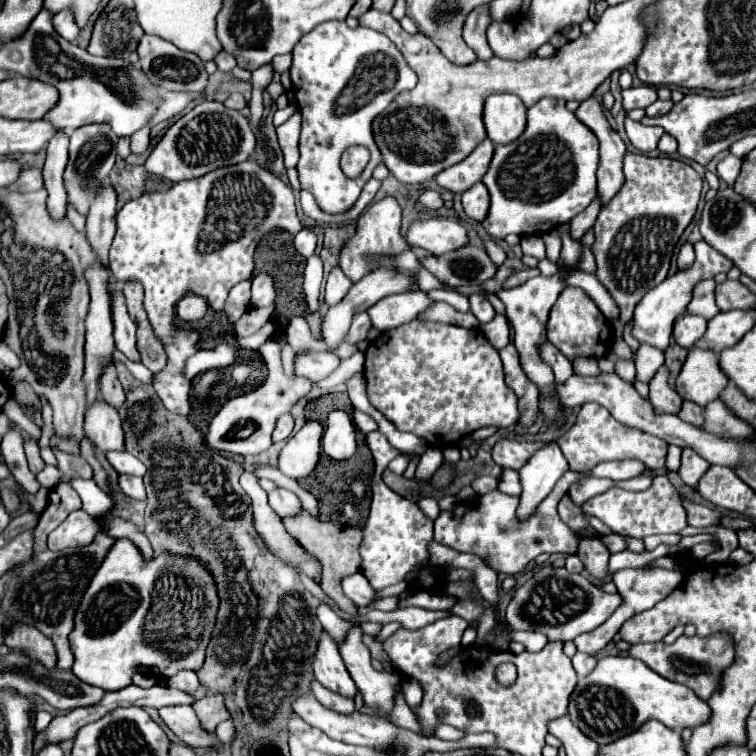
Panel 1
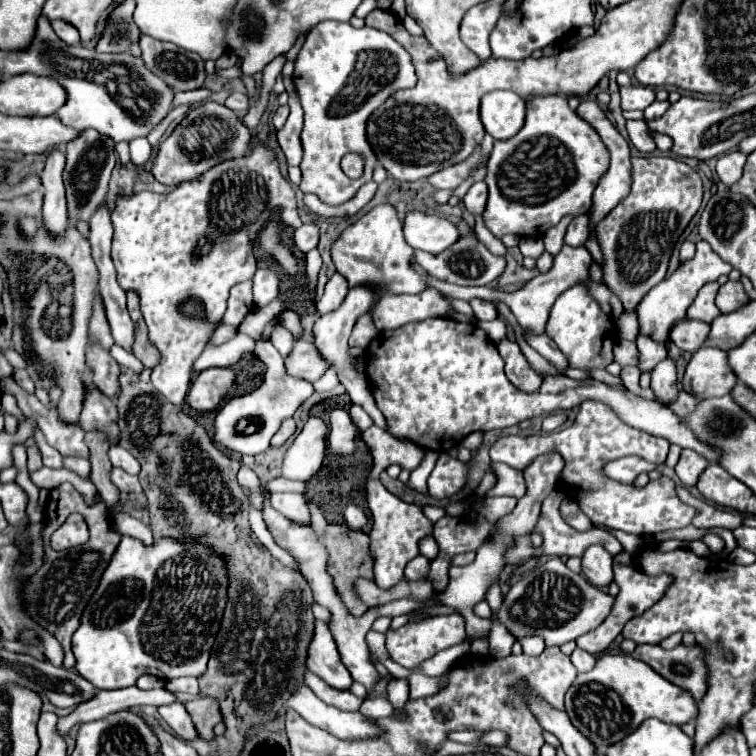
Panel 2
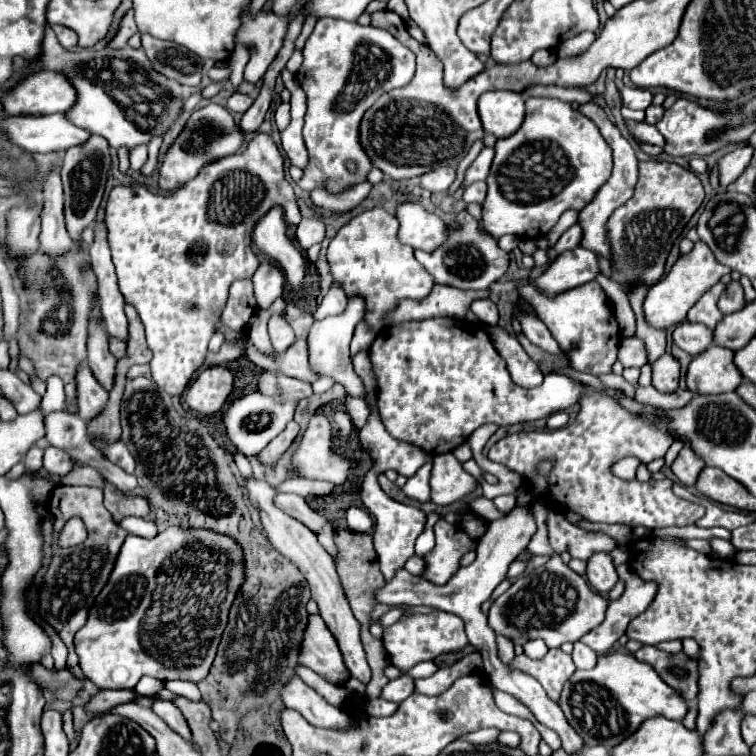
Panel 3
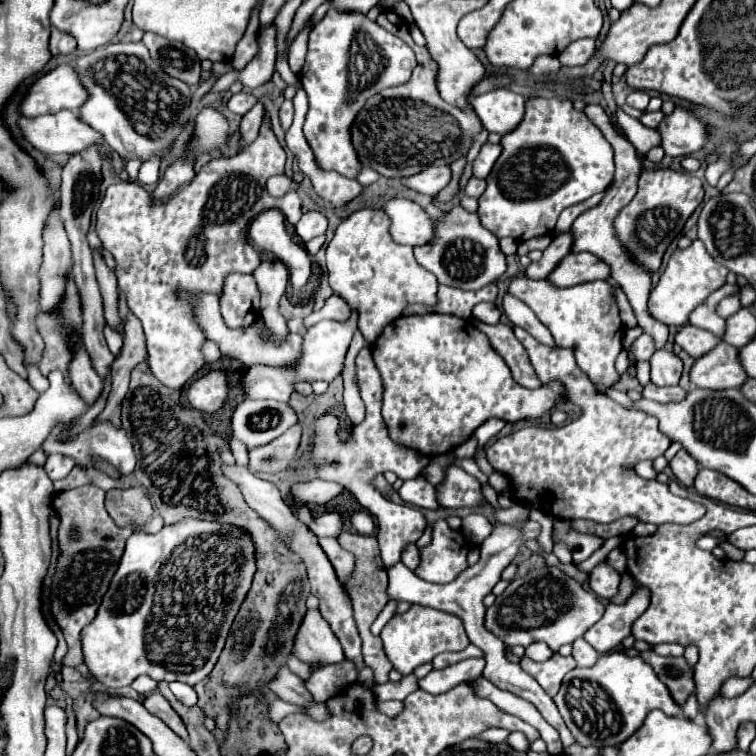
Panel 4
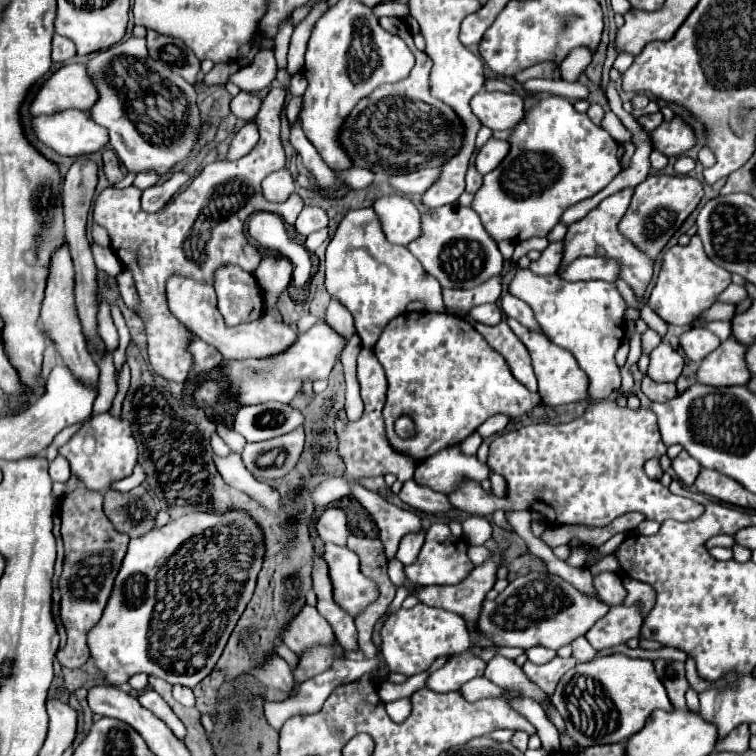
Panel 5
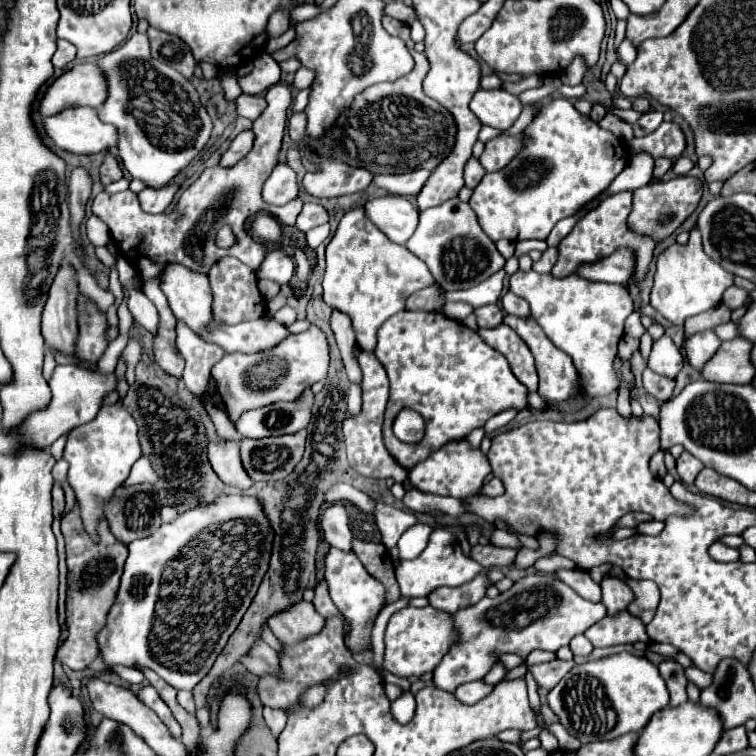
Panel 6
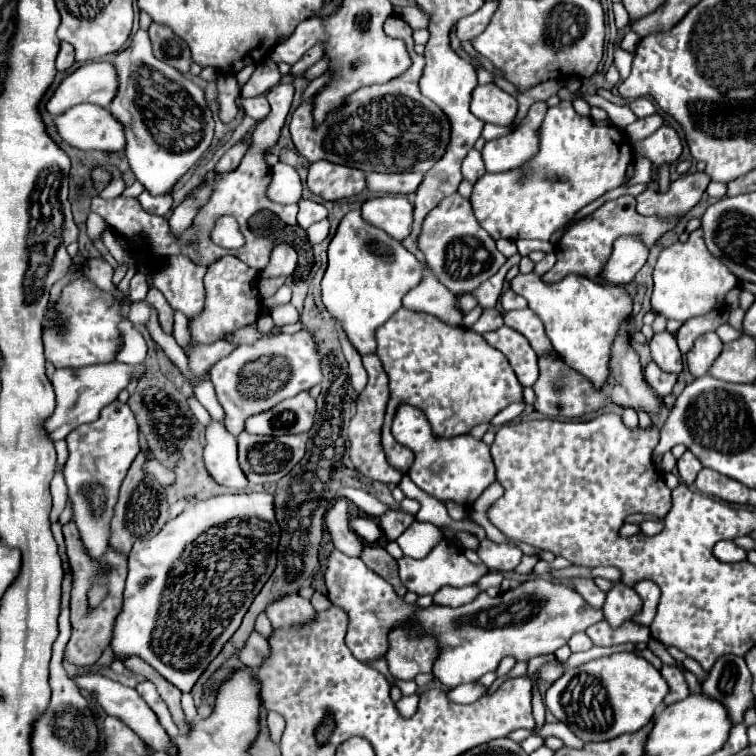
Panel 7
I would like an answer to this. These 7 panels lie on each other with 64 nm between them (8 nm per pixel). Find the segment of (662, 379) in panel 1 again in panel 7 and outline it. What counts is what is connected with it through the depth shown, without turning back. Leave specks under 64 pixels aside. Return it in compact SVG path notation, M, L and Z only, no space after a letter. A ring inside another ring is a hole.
M670 332L654 334L650 342L650 352L652 352L652 362L656 362L660 370L674 374L682 370L682 354L676 346L676 338Z

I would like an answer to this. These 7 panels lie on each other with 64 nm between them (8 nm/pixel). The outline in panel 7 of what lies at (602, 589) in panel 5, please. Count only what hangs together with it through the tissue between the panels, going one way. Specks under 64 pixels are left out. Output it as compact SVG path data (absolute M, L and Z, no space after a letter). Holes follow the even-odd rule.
M616 582L612 588L606 592L606 602L604 602L604 618L610 622L610 626L620 626L622 622L630 620L638 610L642 608L640 596L634 592L634 588Z

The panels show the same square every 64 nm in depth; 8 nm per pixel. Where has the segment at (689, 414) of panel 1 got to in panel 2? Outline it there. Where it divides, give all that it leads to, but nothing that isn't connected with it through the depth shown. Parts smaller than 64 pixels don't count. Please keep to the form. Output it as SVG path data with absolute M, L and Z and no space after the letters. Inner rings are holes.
M680 392L678 400L676 400L674 404L670 404L670 410L674 410L680 418L684 418L686 414L694 412L696 404L698 404L698 398L694 398L694 396L692 396L692 394L688 394L688 392Z

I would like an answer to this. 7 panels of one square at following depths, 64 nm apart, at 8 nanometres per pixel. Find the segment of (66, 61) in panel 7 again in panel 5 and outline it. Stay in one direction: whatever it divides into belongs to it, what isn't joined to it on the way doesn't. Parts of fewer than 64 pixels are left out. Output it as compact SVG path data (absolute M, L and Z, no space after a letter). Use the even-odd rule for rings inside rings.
M54 34L52 38L52 60L54 62L66 62L76 56L76 46L68 38L62 38L60 34Z

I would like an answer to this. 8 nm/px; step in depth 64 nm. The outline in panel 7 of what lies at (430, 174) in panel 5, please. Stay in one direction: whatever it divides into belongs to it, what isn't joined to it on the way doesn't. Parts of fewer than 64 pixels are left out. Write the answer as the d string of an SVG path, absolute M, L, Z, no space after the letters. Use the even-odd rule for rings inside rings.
M404 172L404 174L366 174L368 190L386 192L386 194L412 194L418 190L424 174L422 172Z

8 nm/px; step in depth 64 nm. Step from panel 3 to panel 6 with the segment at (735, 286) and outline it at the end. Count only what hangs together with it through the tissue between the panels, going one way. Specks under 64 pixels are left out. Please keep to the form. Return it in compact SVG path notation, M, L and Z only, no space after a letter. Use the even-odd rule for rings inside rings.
M718 304L698 316L692 316L690 320L686 320L684 324L684 336L690 336L690 334L696 334L696 332L702 332L702 330L710 330L722 322L728 322L730 320L730 308L726 304Z

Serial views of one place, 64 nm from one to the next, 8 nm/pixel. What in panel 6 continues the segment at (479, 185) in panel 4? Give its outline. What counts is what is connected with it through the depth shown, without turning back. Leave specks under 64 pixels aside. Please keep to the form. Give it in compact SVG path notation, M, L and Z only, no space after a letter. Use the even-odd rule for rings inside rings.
M470 158L468 164L466 164L466 168L464 168L464 182L466 182L466 186L474 190L474 188L478 186L478 182L482 180L484 174L486 174L486 172L482 170L480 162L478 162L476 158Z

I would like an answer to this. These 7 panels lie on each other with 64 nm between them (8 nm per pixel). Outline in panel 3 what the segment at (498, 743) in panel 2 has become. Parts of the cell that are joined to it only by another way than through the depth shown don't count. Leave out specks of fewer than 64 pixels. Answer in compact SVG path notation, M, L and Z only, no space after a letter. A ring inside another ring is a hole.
M502 731L497 742L511 748L517 748L520 744L520 736L515 732Z

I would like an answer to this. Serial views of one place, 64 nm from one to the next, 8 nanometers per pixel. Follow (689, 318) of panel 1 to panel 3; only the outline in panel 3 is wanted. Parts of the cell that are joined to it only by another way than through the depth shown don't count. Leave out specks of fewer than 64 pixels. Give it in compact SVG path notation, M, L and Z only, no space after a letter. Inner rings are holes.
M682 322L674 328L672 340L676 346L680 346L684 352L696 356L704 352L708 346L712 346L712 330L704 324L696 322Z

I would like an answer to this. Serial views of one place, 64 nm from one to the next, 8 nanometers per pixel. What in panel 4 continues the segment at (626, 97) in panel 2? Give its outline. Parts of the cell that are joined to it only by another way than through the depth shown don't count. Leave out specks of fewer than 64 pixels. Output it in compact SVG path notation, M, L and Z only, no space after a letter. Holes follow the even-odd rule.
M632 90L628 94L628 98L626 98L626 104L632 106L632 108L638 108L638 110L646 110L648 102L650 102L650 96L646 92L642 92L642 90Z

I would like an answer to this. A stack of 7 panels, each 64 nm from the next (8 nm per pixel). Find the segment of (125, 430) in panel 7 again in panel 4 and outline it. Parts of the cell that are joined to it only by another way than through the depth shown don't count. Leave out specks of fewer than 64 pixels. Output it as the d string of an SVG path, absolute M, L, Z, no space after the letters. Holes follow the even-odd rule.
M110 422L94 424L78 434L78 438L70 442L54 442L46 440L42 444L42 450L46 454L50 452L62 452L76 460L81 467L92 467L92 457L102 456L108 460L114 468L120 470L120 474L132 474L136 466L136 456L132 442L126 438L126 432L120 428L114 428Z

